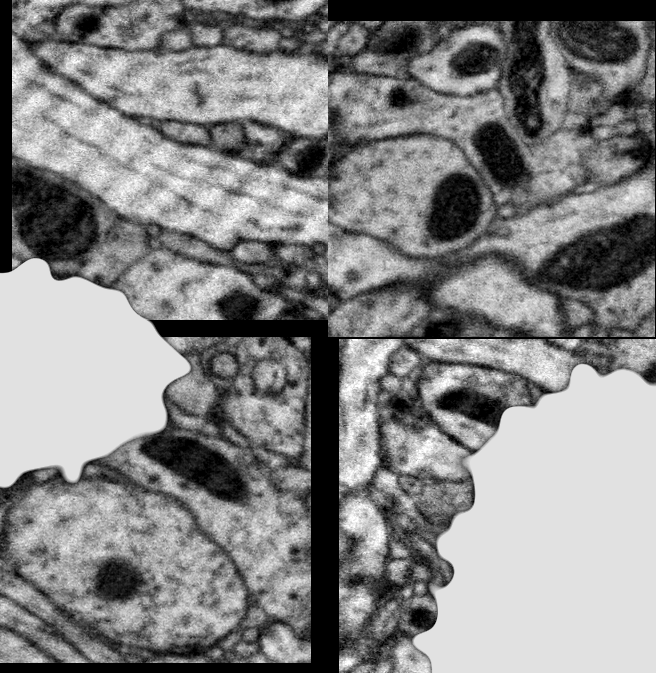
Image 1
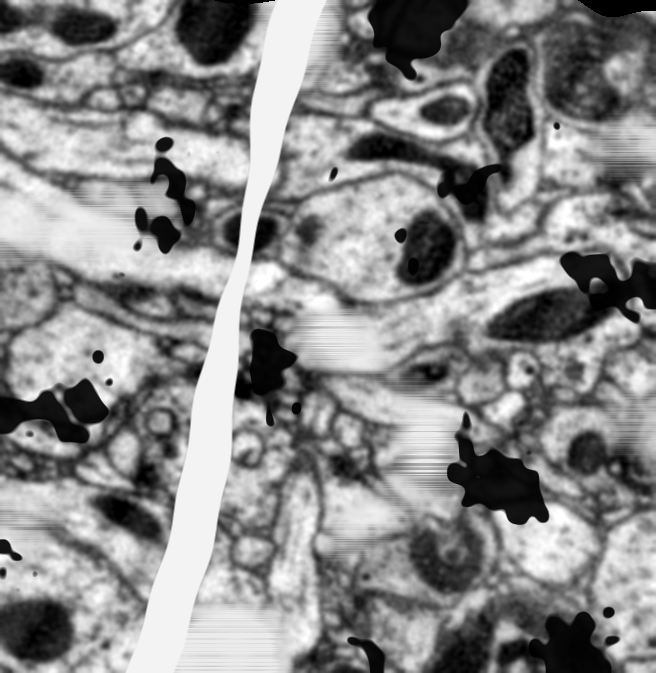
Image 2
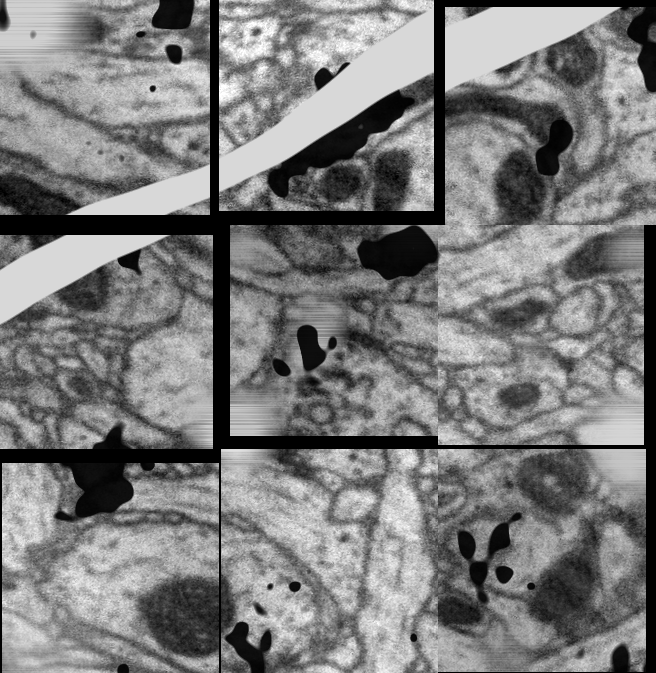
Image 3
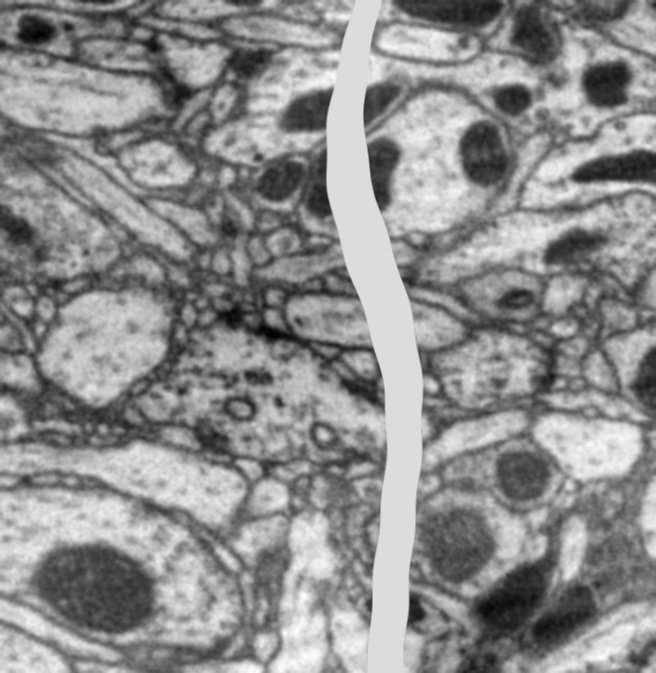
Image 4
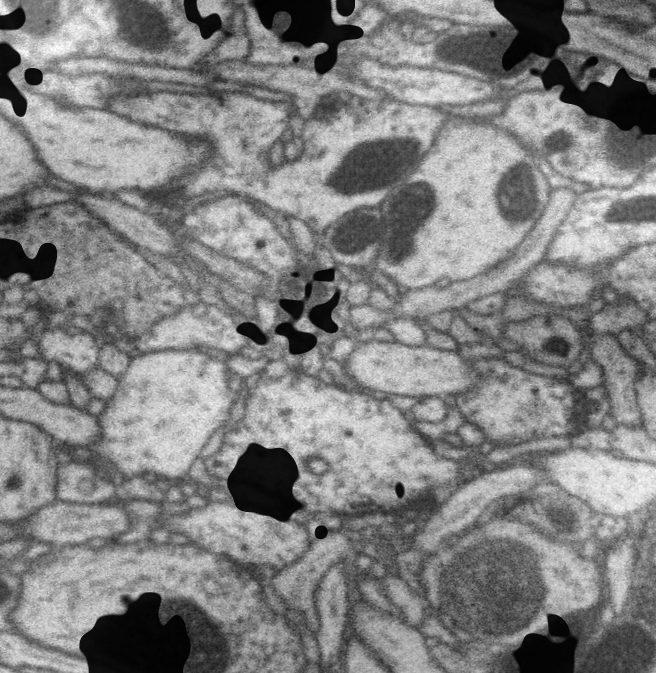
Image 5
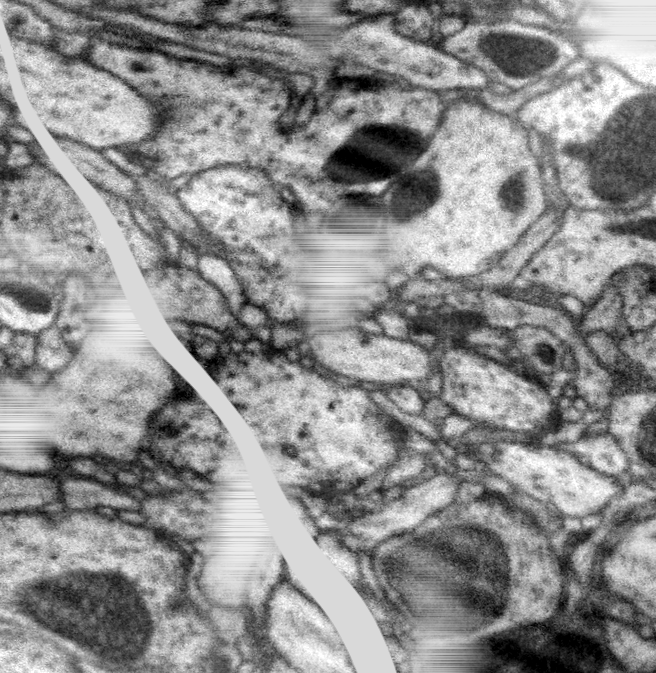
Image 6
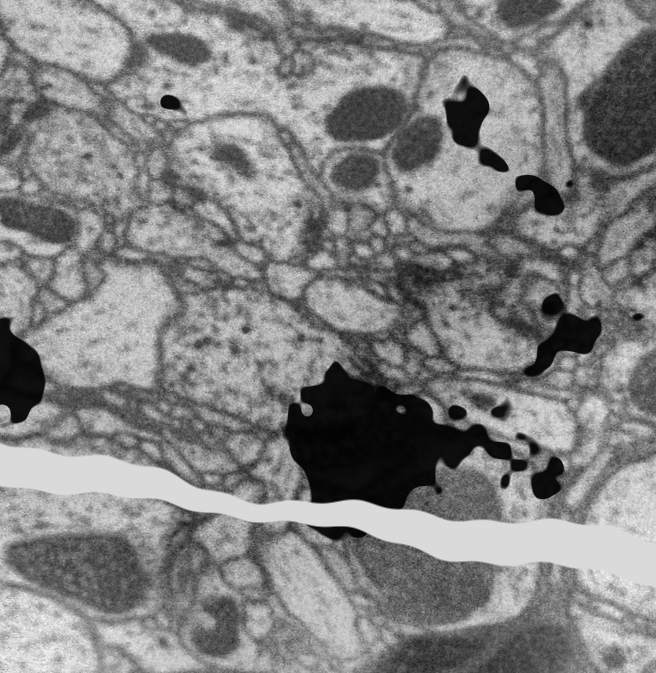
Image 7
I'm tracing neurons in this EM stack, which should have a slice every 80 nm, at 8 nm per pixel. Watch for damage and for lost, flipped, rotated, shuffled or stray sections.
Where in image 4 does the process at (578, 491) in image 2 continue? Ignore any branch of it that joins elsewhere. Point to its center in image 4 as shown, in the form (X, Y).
(596, 371)

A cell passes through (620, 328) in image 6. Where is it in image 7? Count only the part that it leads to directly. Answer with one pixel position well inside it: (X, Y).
(622, 236)

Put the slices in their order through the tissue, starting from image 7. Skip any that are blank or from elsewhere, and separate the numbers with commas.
7, 6, 5, 4, 3, 2, 1

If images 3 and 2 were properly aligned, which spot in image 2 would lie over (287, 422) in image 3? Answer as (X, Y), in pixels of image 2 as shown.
(136, 458)

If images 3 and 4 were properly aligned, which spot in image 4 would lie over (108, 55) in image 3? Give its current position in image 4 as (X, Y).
(67, 61)

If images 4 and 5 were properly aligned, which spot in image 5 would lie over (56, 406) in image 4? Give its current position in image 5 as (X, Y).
(136, 467)

